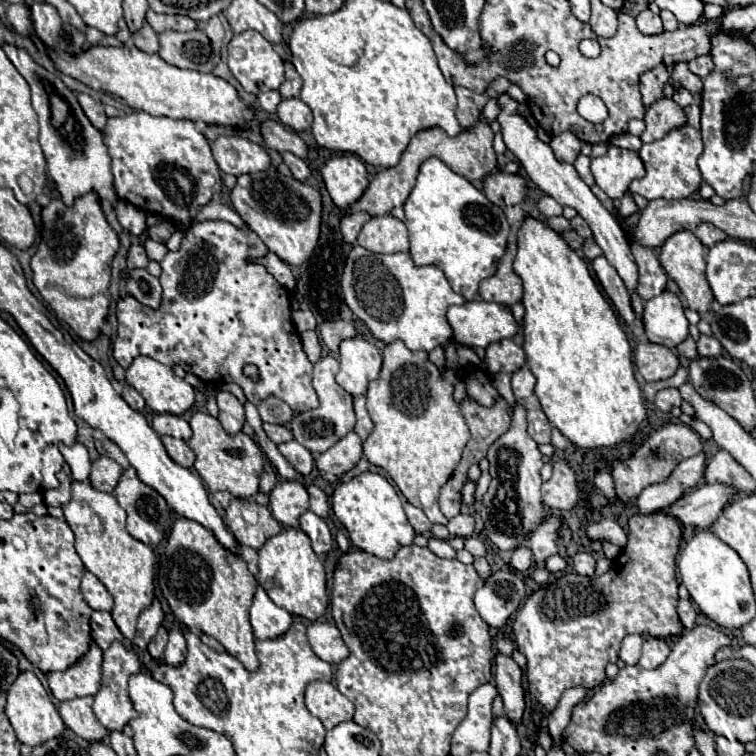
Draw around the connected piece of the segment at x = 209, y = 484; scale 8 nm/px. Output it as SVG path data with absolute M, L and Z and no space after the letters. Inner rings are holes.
M196 412L190 418L190 428L192 428L192 438L188 440L188 446L196 454L194 468L204 480L206 488L214 494L220 490L230 492L236 498L250 498L258 492L258 478L262 474L262 452L256 446L252 438L248 438L244 432L236 436L228 436L222 428L222 424L206 414L206 412Z

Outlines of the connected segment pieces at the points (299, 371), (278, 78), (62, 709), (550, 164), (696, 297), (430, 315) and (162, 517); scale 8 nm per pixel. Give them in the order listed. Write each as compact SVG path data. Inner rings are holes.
M222 220L194 222L186 232L180 250L168 252L160 262L160 284L164 284L164 298L160 306L148 308L132 296L118 300L118 338L112 343L116 362L122 368L128 368L136 356L144 354L164 362L166 366L180 364L202 382L234 382L244 390L248 402L252 404L258 404L268 396L276 396L282 398L294 412L316 408L318 396L310 384L312 362L306 358L300 336L290 318L290 294L268 274L264 266L254 262L256 256L264 256L266 252L268 248L250 228L240 230ZM248 362L258 366L258 382L252 382L242 374L242 366Z
M246 30L244 34L234 34L234 38L228 44L228 66L234 74L234 78L250 94L278 90L280 84L284 82L282 58L274 52L272 44L262 34L256 34L256 30Z
M92 696L74 698L60 702L58 712L64 720L64 724L80 738L84 740L102 740L106 736L106 728L98 722L98 718L92 712Z
M502 92L496 96L498 100L498 106L500 106L500 114L498 114L498 122L500 122L500 128L502 128L502 136L504 136L504 144L506 148L520 160L520 164L524 166L528 178L540 188L544 190L548 196L552 196L558 204L562 206L572 206L574 210L578 210L578 214L588 222L588 226L592 228L592 234L598 242L598 246L604 250L604 256L608 258L608 262L612 262L612 266L616 266L620 278L626 282L630 294L632 294L632 306L636 310L636 314L640 316L642 314L642 300L640 296L636 294L636 280L638 280L638 266L634 262L634 256L630 252L630 242L628 242L628 236L626 232L622 230L620 222L616 220L614 214L610 214L602 202L592 194L590 186L576 174L576 168L568 162L560 162L556 160L552 148L548 144L544 144L536 130L526 122L526 118L518 112L518 102L508 94L508 92Z
M682 230L682 232L672 234L660 246L660 264L680 286L688 308L696 310L698 314L704 314L704 312L710 310L710 306L714 302L714 294L712 294L712 288L710 288L710 284L706 280L706 274L704 274L706 272L706 248L702 246L702 242L692 232Z
M354 246L348 254L348 260L344 264L342 272L342 292L344 302L348 308L370 328L374 338L390 344L394 340L402 340L410 350L426 350L430 352L436 346L442 346L452 338L452 328L446 322L446 308L450 304L464 304L466 300L456 294L444 272L438 266L414 266L408 252L396 252L396 254L374 254L364 250L362 246Z
M132 466L122 472L120 482L118 482L116 490L114 490L114 496L116 496L116 500L120 502L120 506L128 514L128 520L126 520L128 534L132 538L148 544L148 546L156 546L164 538L164 526L170 520L170 508L168 508L166 500L154 488L150 488L148 484L144 484L138 478L138 474L136 474L136 470Z

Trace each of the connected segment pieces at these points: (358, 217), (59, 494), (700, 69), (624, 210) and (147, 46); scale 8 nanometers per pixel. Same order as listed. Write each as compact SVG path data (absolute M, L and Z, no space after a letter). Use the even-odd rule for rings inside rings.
M350 214L350 216L344 216L342 222L340 222L342 240L346 244L356 244L356 238L358 238L358 232L360 232L362 224L368 222L368 220L370 220L368 214Z
M58 472L58 480L60 480L60 486L58 488L44 492L44 502L48 506L62 506L62 504L66 504L70 500L70 484L72 484L72 478L66 472Z
M698 56L698 58L690 60L688 66L690 66L690 70L692 70L696 76L700 76L700 78L706 78L706 76L714 70L712 56Z
M626 194L624 198L622 198L622 202L620 202L620 208L618 208L618 216L620 218L628 218L630 214L634 214L638 210L638 206L634 204L634 200Z
M144 24L142 30L132 34L132 36L134 36L136 48L140 48L142 52L146 52L146 54L156 54L158 52L158 34L148 24Z

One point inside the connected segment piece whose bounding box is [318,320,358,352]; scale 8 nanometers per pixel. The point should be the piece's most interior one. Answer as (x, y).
(333, 333)

